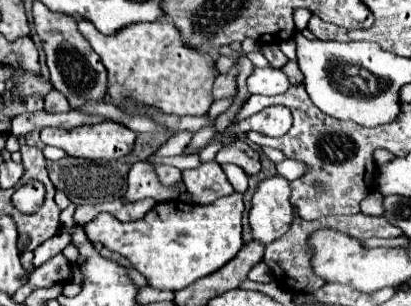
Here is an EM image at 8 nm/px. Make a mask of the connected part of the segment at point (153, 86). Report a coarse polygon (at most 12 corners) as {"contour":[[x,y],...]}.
{"contour":[[168,19],[108,37],[78,29],[130,97],[172,115],[206,115],[214,61]]}

